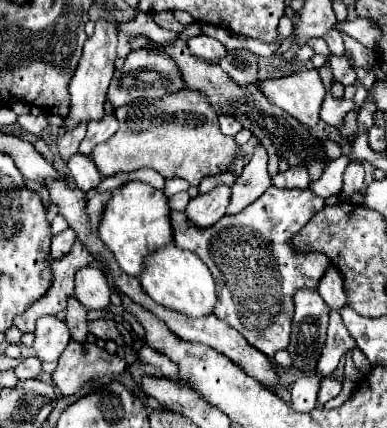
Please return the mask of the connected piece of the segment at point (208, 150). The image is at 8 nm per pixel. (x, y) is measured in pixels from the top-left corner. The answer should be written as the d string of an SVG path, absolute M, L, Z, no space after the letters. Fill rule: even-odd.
M183 90L159 100L135 100L117 108L115 116L119 120L115 136L91 152L103 176L153 168L163 178L183 178L191 186L199 186L205 176L227 172L231 164L241 158L241 146L231 136L221 134L219 118L201 92Z

